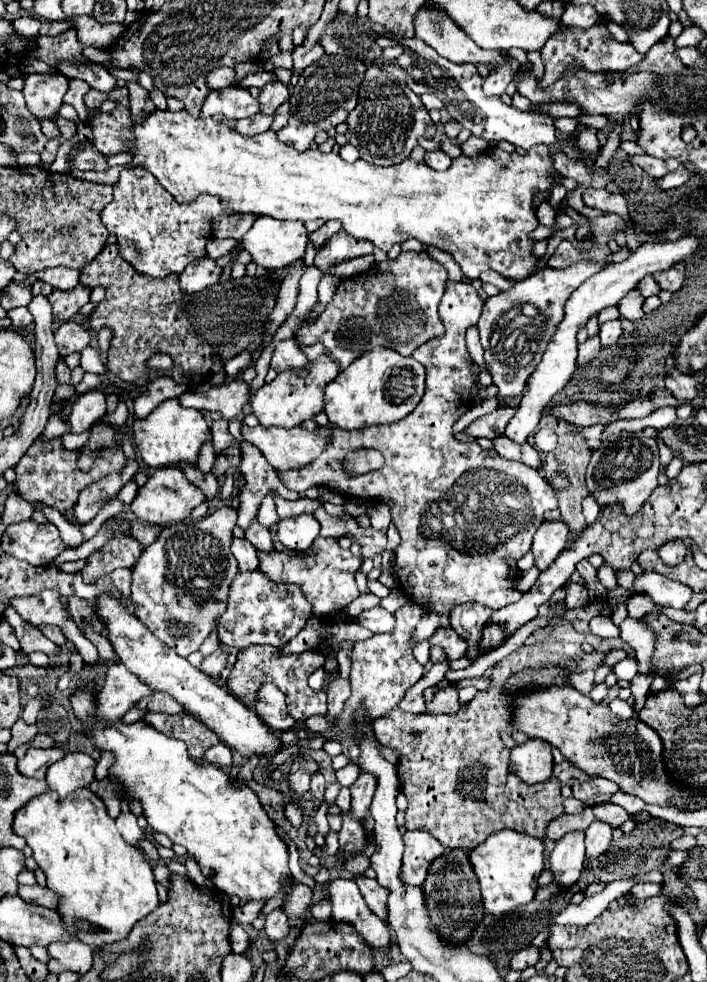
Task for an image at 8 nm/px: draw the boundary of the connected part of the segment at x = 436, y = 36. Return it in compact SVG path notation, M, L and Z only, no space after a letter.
M422 8L418 14L414 14L414 30L416 38L424 40L428 46L432 46L440 56L448 58L450 62L458 64L486 64L492 72L506 56L502 52L482 50L474 40L470 40L454 20L446 16L446 12L434 12L434 8Z

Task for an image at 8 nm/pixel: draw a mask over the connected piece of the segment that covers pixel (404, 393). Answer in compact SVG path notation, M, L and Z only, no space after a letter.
M374 348L354 360L326 386L324 412L330 424L344 430L396 422L406 418L422 400L424 376L426 368L422 368L412 356L402 356L390 348Z

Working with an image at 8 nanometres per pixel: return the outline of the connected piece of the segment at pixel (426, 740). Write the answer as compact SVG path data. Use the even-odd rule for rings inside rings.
M544 666L544 668L538 668L538 670L522 670L522 672L518 672L518 674L514 674L514 676L510 676L510 680L506 680L506 684L502 684L502 686L490 686L488 690L480 690L470 702L466 702L466 704L462 704L460 706L460 710L454 714L454 716L450 716L450 714L440 714L440 716L430 716L430 714L420 714L420 716L410 716L410 714L406 714L406 712L402 712L400 708L396 708L394 712L390 712L388 716L384 716L382 720L376 720L374 722L374 734L376 734L376 740L380 742L380 744L384 744L384 746L392 746L392 748L396 748L398 752L400 752L400 758L398 758L398 778L400 778L400 786L402 786L402 792L404 792L404 796L408 798L408 808L406 808L406 830L426 830L426 832L430 832L442 846L446 846L446 848L462 848L462 850L474 850L478 844L482 844L488 836L492 836L492 834L496 834L496 832L500 832L500 830L504 830L504 828L514 828L514 830L518 830L518 832L524 832L524 834L528 834L528 836L534 836L534 838L544 838L544 832L546 832L546 826L548 826L548 822L552 820L552 818L556 818L556 816L560 816L562 812L564 812L564 808L562 808L562 794L560 794L560 782L552 776L548 782L544 782L544 784L534 784L534 786L530 786L530 784L526 784L526 782L522 782L514 772L510 772L510 762L508 762L508 758L510 758L510 748L506 748L504 746L504 742L502 742L502 734L506 732L506 734L512 734L516 728L514 728L514 700L520 696L520 694L524 694L524 692L534 692L534 690L538 690L538 688L550 688L550 686L562 686L562 684L566 684L566 678L570 676L572 672L568 670L568 668L562 668L562 666ZM410 730L416 730L418 732L418 738L414 738L414 740L410 740Z

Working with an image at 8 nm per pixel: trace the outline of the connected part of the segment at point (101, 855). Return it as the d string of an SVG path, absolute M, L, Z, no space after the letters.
M80 788L78 792L66 796L66 800L58 800L58 794L54 790L36 796L34 800L30 800L30 804L26 804L26 808L20 808L18 814L14 814L14 832L26 838L26 844L32 848L38 868L46 874L46 886L62 896L58 912L62 914L64 926L74 932L74 920L82 918L100 928L100 934L80 932L80 942L88 944L90 948L98 950L104 944L126 938L132 926L158 906L156 882L152 868L144 858L144 852L124 842L114 820L108 816L104 802L90 788Z

